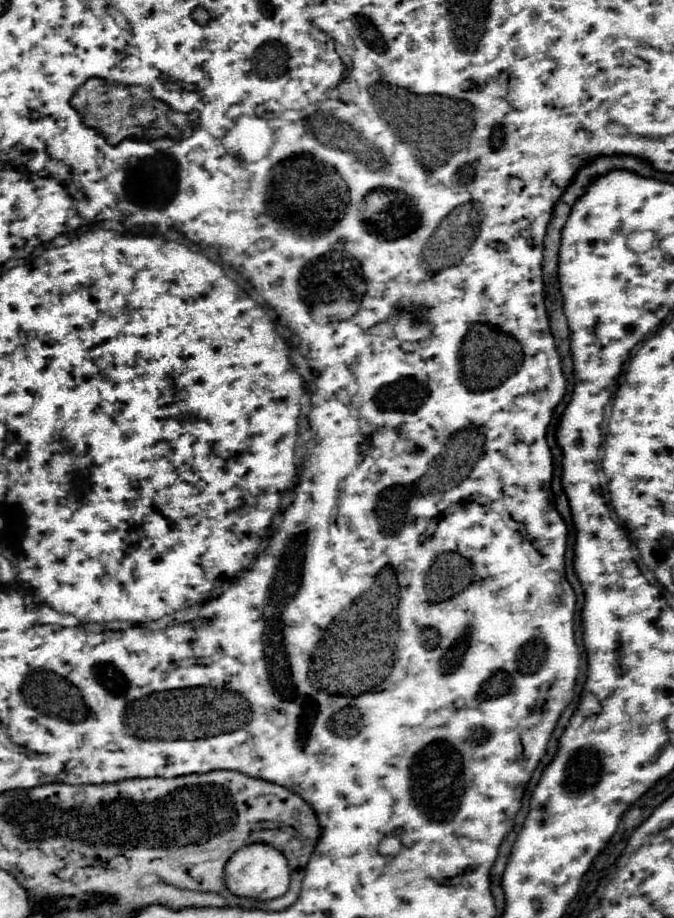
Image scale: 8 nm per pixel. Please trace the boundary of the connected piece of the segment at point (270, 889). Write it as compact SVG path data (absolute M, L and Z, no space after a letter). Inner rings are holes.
M256 841L254 845L246 845L246 849L236 849L226 861L226 889L236 897L250 897L250 899L274 899L282 897L290 885L290 867L286 855L278 851L274 845L262 845Z

